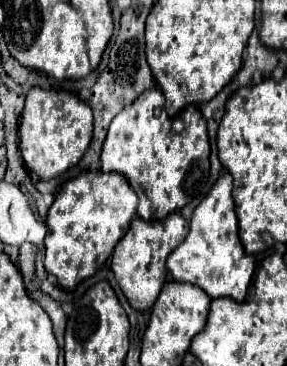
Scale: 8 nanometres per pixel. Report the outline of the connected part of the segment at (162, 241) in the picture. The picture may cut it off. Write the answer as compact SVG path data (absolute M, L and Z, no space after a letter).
M171 213L163 223L143 221L139 217L133 219L129 231L117 243L113 257L111 257L111 269L115 273L115 279L119 281L119 287L123 289L133 309L147 311L157 301L161 287L167 281L165 261L169 253L183 243L183 239L187 237L187 231L189 231L187 221L179 213Z

